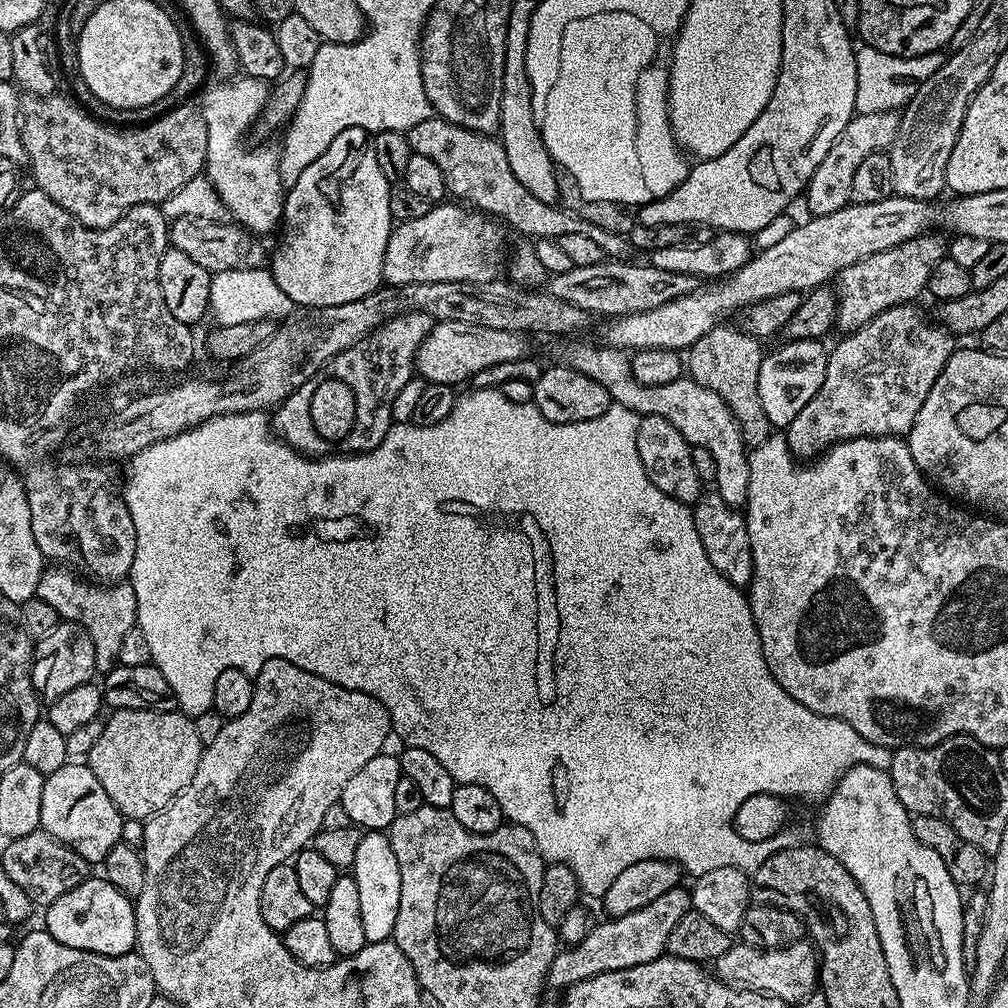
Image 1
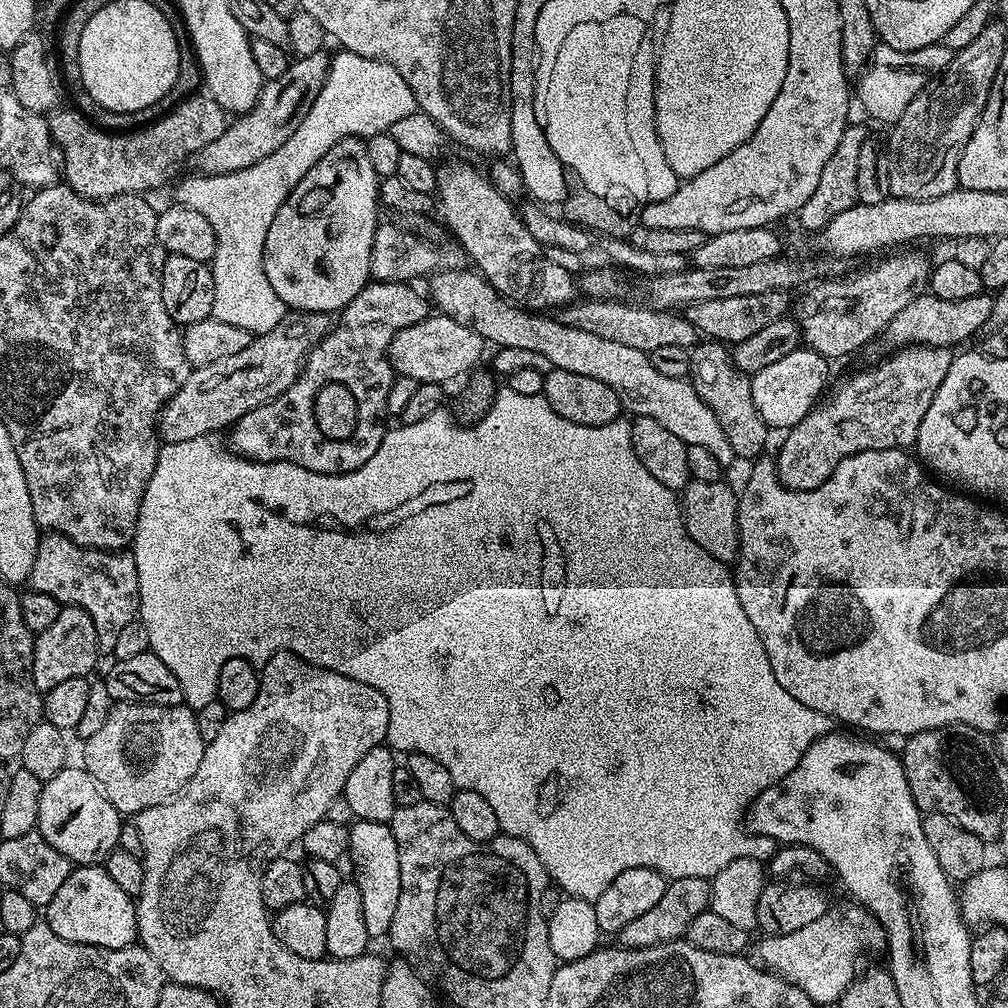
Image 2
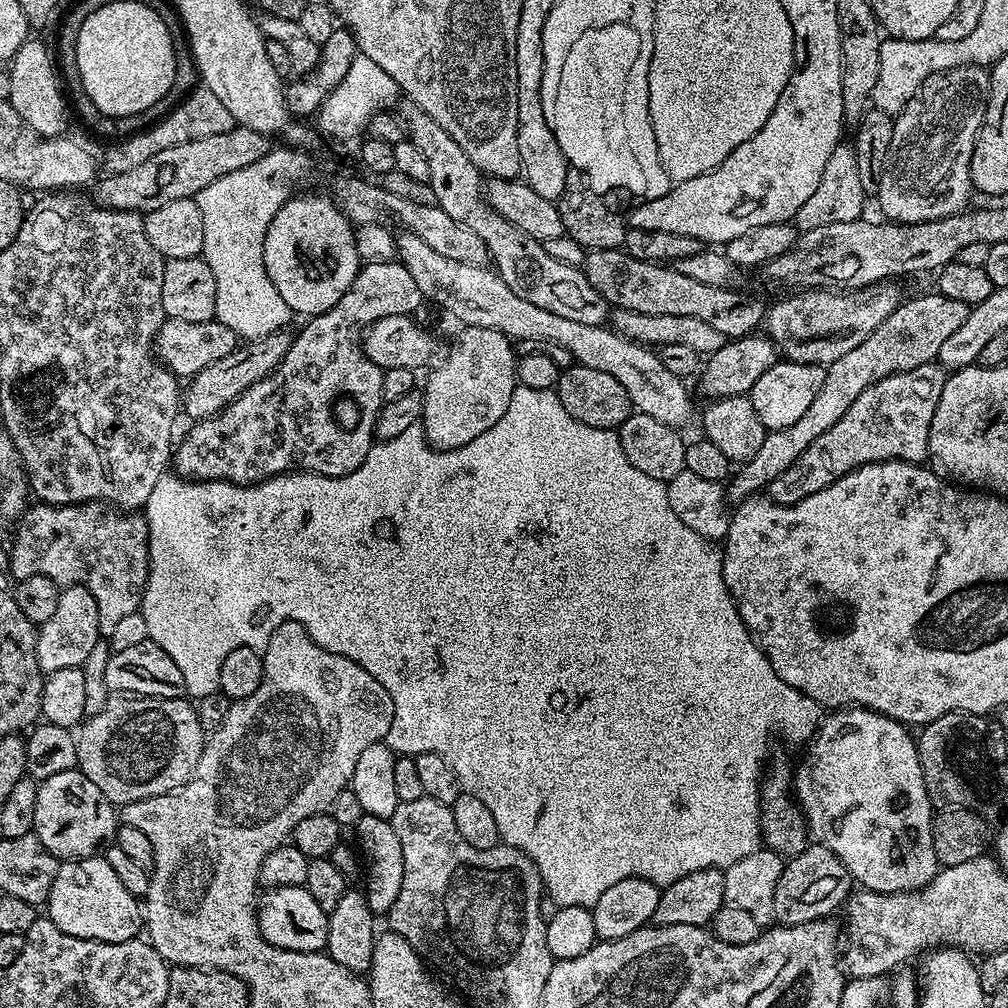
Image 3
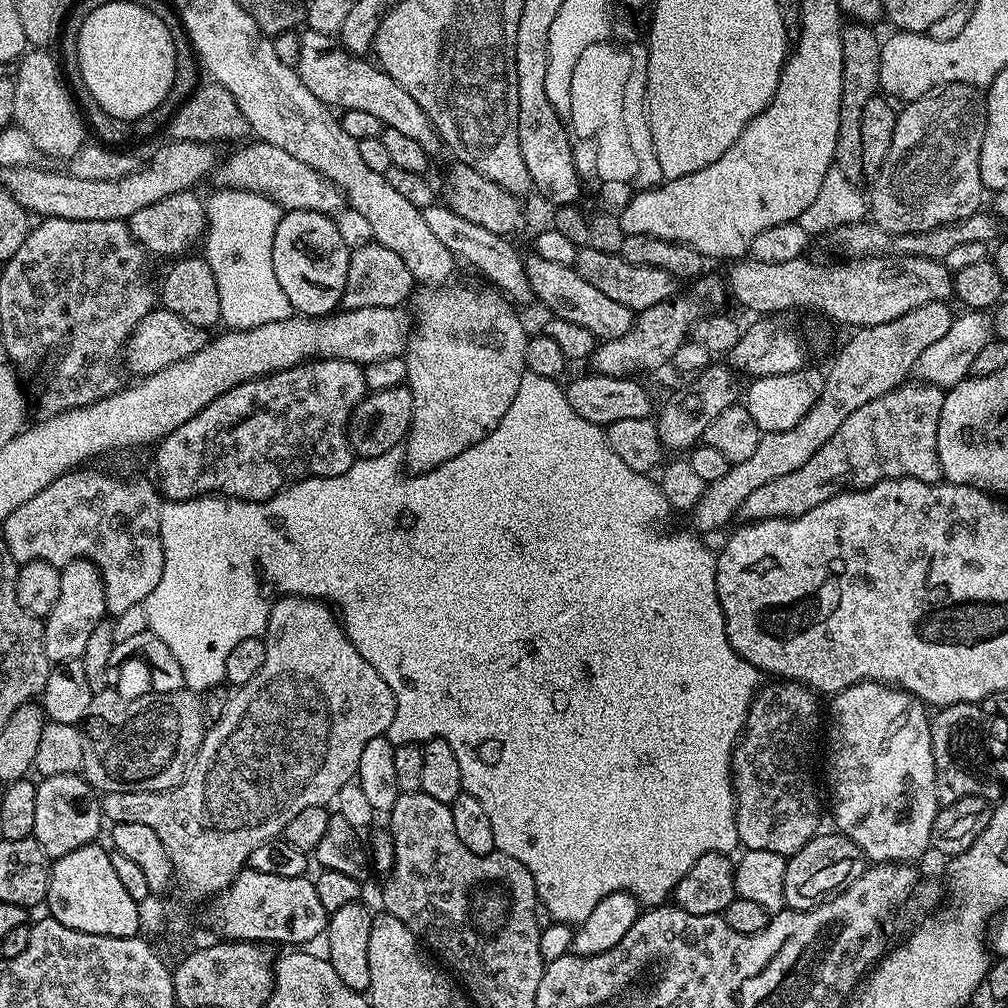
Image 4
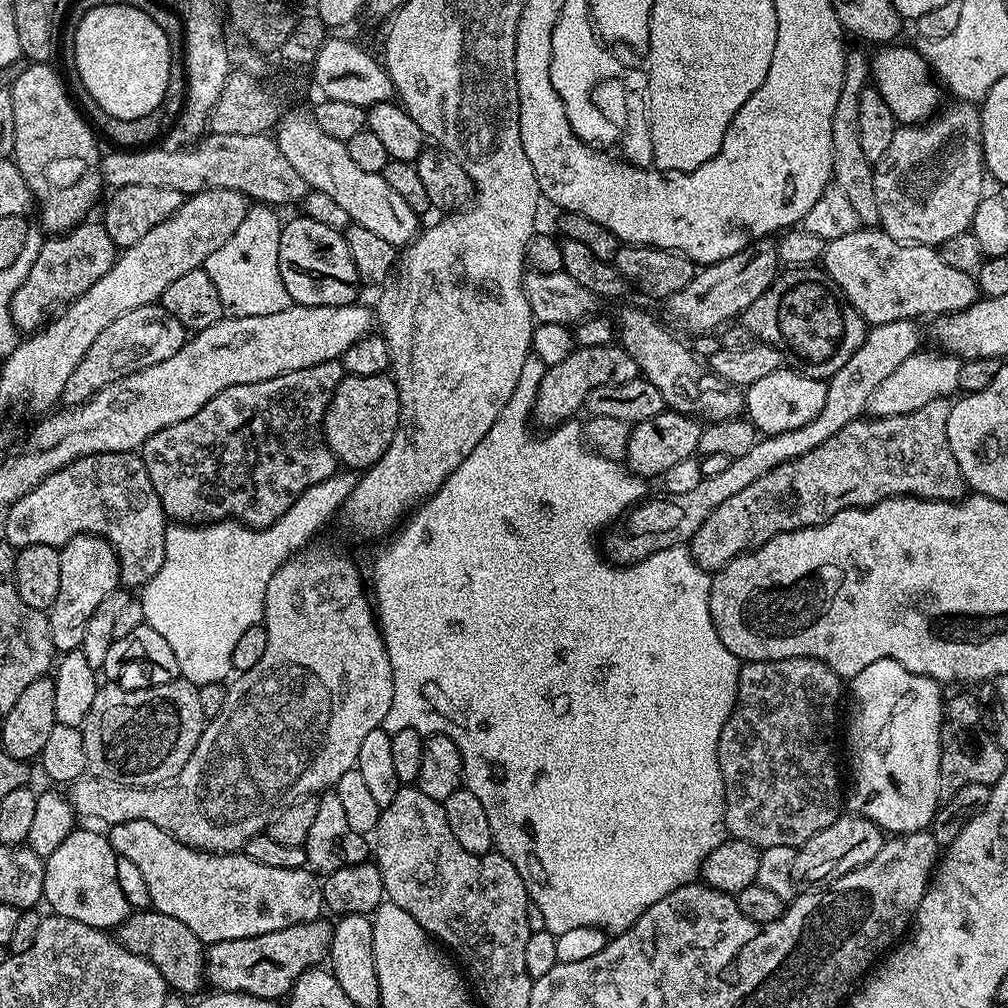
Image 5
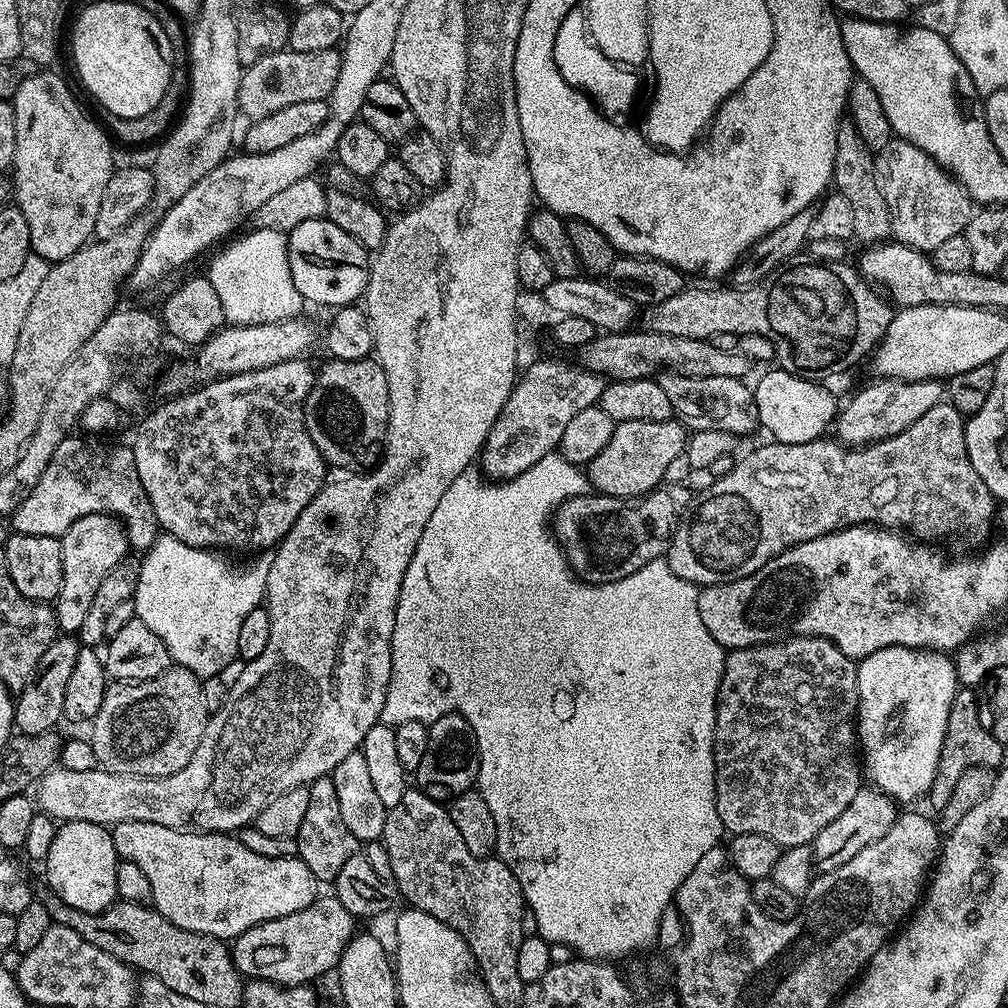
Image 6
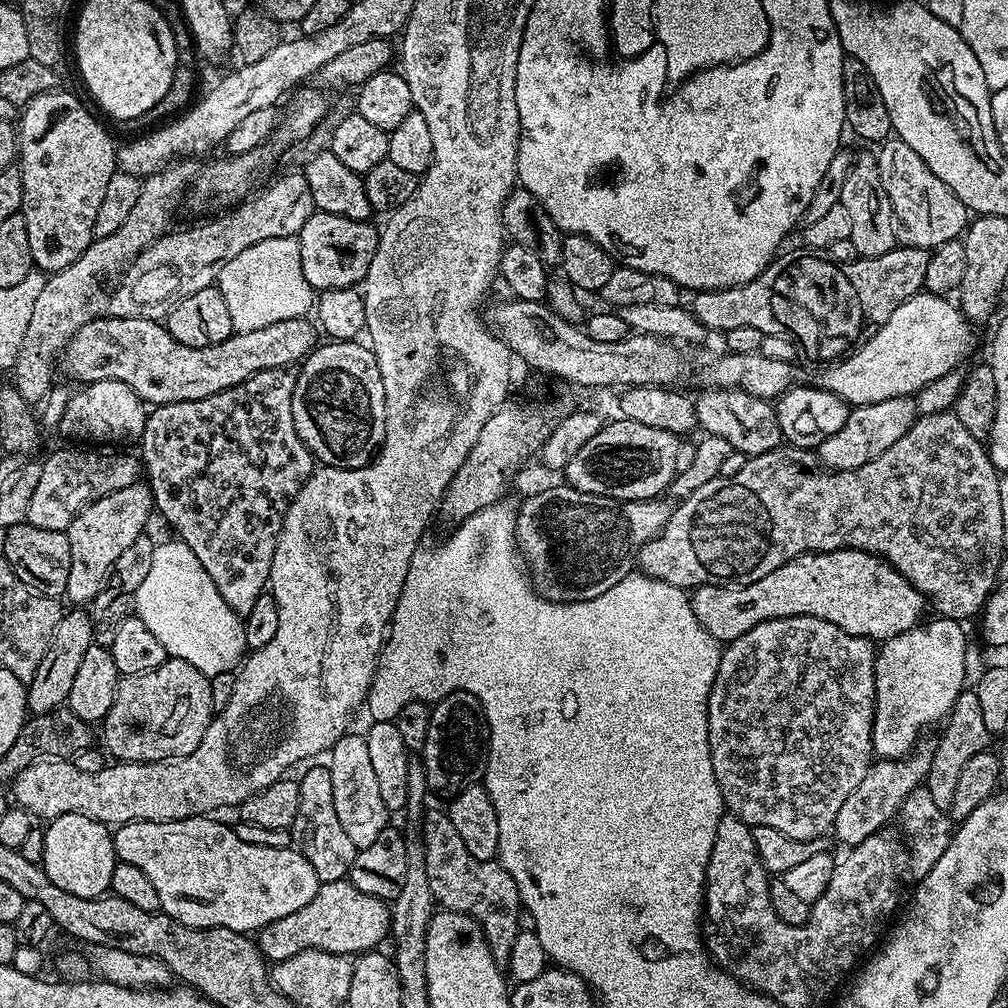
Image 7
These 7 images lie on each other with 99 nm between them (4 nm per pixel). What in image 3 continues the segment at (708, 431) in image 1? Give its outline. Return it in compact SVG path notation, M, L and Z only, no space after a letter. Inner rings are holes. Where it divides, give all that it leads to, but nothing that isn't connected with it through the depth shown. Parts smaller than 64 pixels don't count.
M404 230L396 236L396 251L400 263L410 270L418 290L422 290L425 301L433 300L454 319L461 320L461 325L499 328L500 333L513 342L541 340L545 345L557 344L572 355L575 363L590 370L602 370L602 374L610 374L616 381L622 382L622 386L626 386L626 394L630 394L635 411L650 414L650 418L658 418L658 422L677 430L683 429L683 424L691 418L692 400L684 389L685 381L670 374L651 347L635 344L604 324L586 325L542 310L518 298L491 267L454 262L454 258L434 254L434 250L430 250L430 246L426 246L426 242L422 242L422 238L413 232Z

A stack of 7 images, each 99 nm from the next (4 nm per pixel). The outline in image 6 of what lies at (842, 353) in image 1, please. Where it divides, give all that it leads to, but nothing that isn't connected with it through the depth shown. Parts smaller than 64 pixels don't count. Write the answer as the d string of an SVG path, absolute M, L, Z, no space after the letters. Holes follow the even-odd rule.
M942 402L938 406L934 406L934 410L926 410L926 414L922 414L922 418L918 418L918 422L914 422L914 426L906 426L906 430L902 430L902 434L894 434L885 440L856 446L851 450L841 444L839 439L831 438L832 440L828 440L829 438L821 438L814 442L802 442L801 444L767 442L768 444L762 445L761 448L756 448L753 452L746 453L744 457L741 455L736 461L734 470L730 470L730 474L725 476L715 477L711 481L713 484L697 498L696 505L689 512L687 509L683 513L680 523L676 526L676 533L672 535L672 544L668 547L666 553L670 570L674 574L678 574L678 578L682 578L694 586L729 584L762 570L762 566L772 563L777 556L782 555L788 548L793 548L802 542L810 542L814 538L837 532L853 524L907 530L920 542L940 542L936 540L942 539L943 536L986 535L988 527L992 524L992 518L994 522L994 517L997 515L998 504L990 494L990 490L986 490L986 482L982 482L982 478L978 478L978 470L974 470L974 465L970 463L970 454L966 454L964 422L965 417L953 404Z

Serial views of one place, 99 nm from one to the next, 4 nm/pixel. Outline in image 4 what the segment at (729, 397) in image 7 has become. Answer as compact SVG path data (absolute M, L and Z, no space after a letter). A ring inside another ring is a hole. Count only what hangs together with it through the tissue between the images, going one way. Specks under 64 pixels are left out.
M528 254L524 256L524 269L528 275L528 285L532 287L533 297L550 308L555 317L586 328L599 341L620 338L632 329L635 313L622 303L600 293L595 286L590 286L586 278L576 273L575 267L558 266L554 262L546 262L546 258Z

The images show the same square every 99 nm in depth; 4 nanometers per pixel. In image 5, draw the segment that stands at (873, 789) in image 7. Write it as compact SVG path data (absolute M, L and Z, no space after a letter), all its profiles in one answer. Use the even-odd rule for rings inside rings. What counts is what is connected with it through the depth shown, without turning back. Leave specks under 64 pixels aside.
M841 814L836 817L834 823L826 826L826 830L822 830L818 834L814 834L814 838L810 838L806 843L800 845L796 849L796 857L794 858L794 878L801 885L816 886L819 880L832 880L835 878L843 878L850 870L854 870L858 866L862 866L866 862L870 862L870 858L874 858L874 854L878 854L878 850L882 850L886 839L885 833L869 820L865 820L859 814Z

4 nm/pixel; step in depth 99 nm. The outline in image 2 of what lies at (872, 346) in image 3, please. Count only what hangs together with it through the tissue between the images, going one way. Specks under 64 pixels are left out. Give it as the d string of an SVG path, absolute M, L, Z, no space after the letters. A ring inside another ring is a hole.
M931 294L916 296L885 326L882 340L889 344L889 349L906 348L909 344L925 344L935 348L955 349L956 344L964 344L975 332L982 331L988 325L992 313L993 297L981 294L974 298L961 298L959 302L946 302Z

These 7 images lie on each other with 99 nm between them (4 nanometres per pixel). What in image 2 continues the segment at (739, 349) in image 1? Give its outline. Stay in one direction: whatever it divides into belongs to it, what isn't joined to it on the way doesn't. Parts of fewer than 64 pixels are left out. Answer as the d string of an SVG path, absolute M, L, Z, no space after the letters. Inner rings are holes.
M705 339L697 343L691 349L691 354L690 382L698 398L702 398L702 402L706 402L710 410L714 410L714 418L718 418L718 426L722 426L726 442L730 442L733 457L740 459L741 456L747 462L755 461L767 449L764 447L768 444L770 430L762 422L762 414L758 414L758 409L754 406L751 379L736 369L729 349L718 340Z

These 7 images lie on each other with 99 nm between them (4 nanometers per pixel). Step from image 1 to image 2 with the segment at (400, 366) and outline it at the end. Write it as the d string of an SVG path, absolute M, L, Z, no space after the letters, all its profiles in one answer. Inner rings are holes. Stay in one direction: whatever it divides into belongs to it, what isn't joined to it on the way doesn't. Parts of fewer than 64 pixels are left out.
M372 280L367 284L339 313L338 322L333 323L331 330L322 338L322 342L310 350L304 365L300 367L298 378L290 388L278 394L278 398L250 410L250 414L242 414L242 418L238 418L238 422L232 425L231 451L246 460L260 460L264 464L290 462L306 470L331 476L353 472L366 462L370 462L370 457L374 454L374 450L378 450L386 431L386 423L384 424L388 416L386 398L390 398L390 386L394 379L392 364L388 360L388 347L394 334L398 334L398 330L406 330L406 326L414 326L430 314L429 301L425 293L421 292L408 282ZM331 388L332 424L323 424L320 421L320 399Z

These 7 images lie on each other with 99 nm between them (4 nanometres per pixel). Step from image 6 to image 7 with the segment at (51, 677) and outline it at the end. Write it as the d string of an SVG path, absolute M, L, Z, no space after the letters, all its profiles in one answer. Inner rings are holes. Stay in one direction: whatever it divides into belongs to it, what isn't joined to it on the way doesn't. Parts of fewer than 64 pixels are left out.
M72 606L61 615L58 630L54 630L54 638L50 638L50 646L46 646L46 654L38 666L38 671L32 680L27 681L28 710L32 716L41 716L67 705L70 686L78 675L78 665L96 639L93 617L88 617L84 612L87 611L83 607Z

